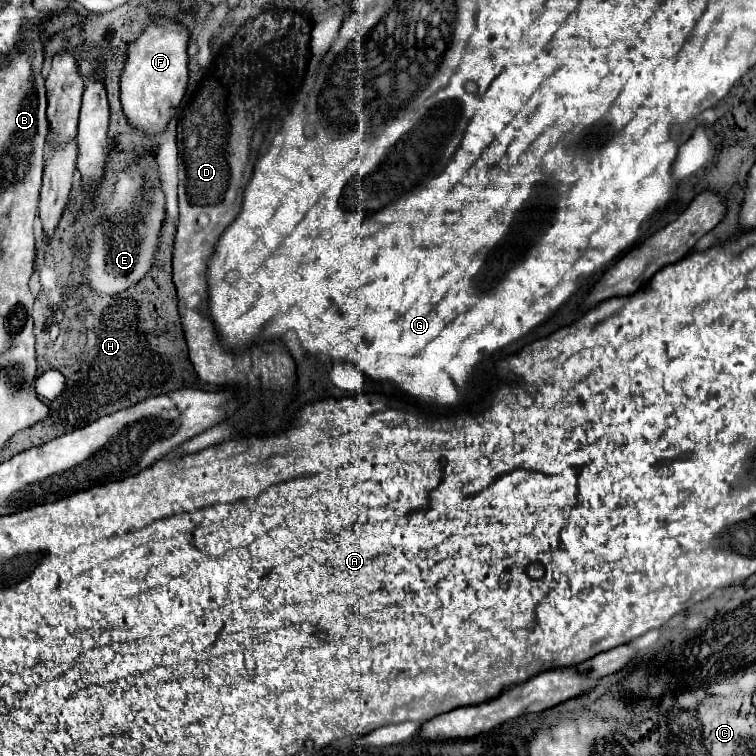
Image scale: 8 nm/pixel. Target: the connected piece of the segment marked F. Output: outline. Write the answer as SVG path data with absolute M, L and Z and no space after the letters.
M156 19L152 25L144 29L144 33L134 41L134 47L130 47L122 77L120 77L120 89L122 89L122 109L128 119L128 123L146 133L146 135L158 135L166 129L168 121L172 119L174 111L178 109L186 87L188 87L188 31L180 23L172 19Z

